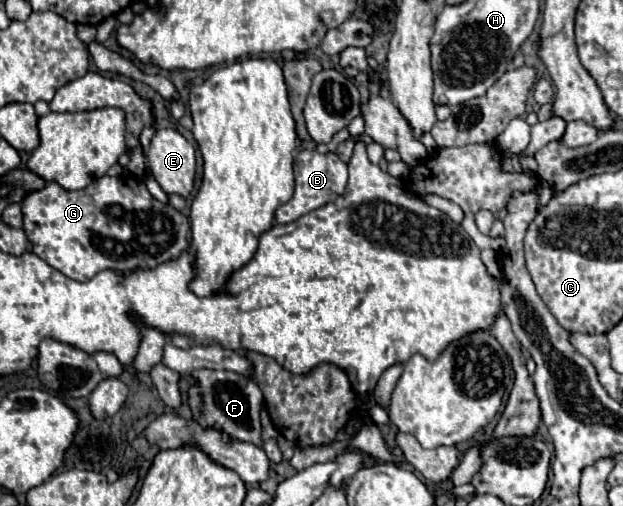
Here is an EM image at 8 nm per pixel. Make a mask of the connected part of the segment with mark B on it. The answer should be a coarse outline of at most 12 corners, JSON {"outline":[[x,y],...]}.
{"outline":[[333,152],[295,154],[295,194],[277,224],[333,202],[347,164]]}

